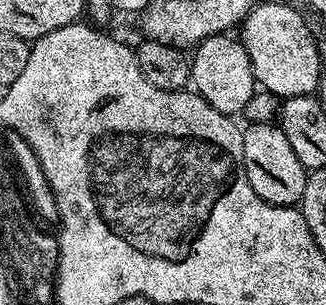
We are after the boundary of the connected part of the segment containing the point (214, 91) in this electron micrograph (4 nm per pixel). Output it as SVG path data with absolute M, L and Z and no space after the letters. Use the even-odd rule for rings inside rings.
M231 34L211 35L208 39L201 39L194 48L194 54L191 56L191 86L194 88L195 94L201 95L210 106L218 109L218 113L223 115L239 116L246 109L246 101L250 101L250 97L258 89L256 78L254 77L254 69L250 65L250 57L246 53L243 42L239 38L233 37Z

